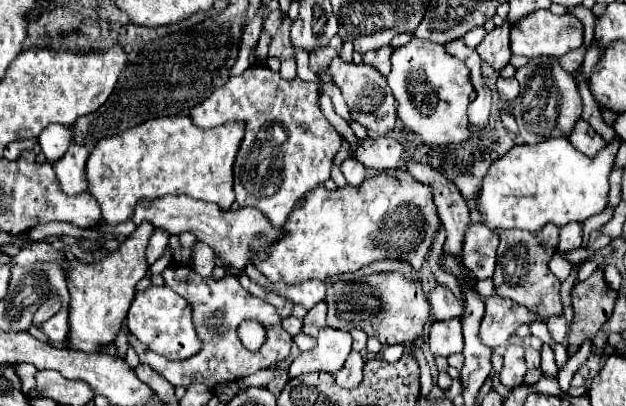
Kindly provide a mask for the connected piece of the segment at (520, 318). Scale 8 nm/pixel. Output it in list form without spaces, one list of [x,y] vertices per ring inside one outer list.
[[[493,295],[485,299],[485,317],[481,323],[481,339],[487,343],[487,347],[501,347],[505,341],[521,327],[531,325],[537,321],[537,313],[521,307],[519,303],[511,299],[503,299],[499,295]]]

